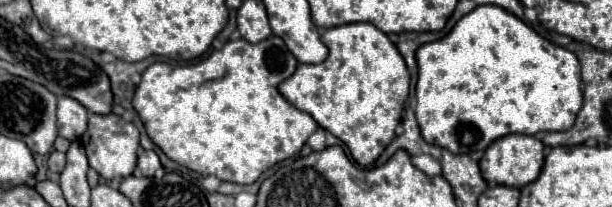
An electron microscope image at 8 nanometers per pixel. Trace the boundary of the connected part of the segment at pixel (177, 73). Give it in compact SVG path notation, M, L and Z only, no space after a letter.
M270 35L260 43L248 43L244 39L228 41L220 51L212 51L206 59L194 65L174 67L172 71L168 63L150 65L142 73L132 105L138 111L148 137L172 161L200 175L214 175L222 181L254 183L272 165L294 157L318 129L312 115L296 109L278 91L278 85L288 79L296 67L296 57L278 35Z

